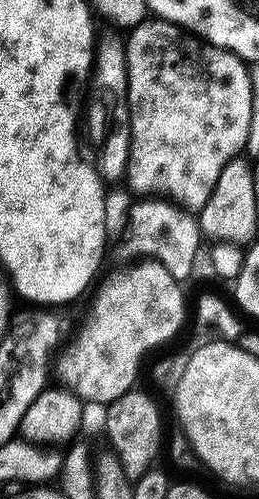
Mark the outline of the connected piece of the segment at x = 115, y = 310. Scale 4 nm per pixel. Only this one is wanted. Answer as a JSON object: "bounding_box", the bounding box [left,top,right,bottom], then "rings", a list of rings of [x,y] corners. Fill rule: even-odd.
{"bounding_box":[58,261,184,404],"rings":[[[140,261],[129,271],[116,275],[102,289],[92,305],[92,313],[74,345],[58,361],[63,386],[84,403],[109,404],[137,386],[140,366],[155,347],[168,343],[184,323],[184,291],[176,284],[172,271],[158,261]]]}

